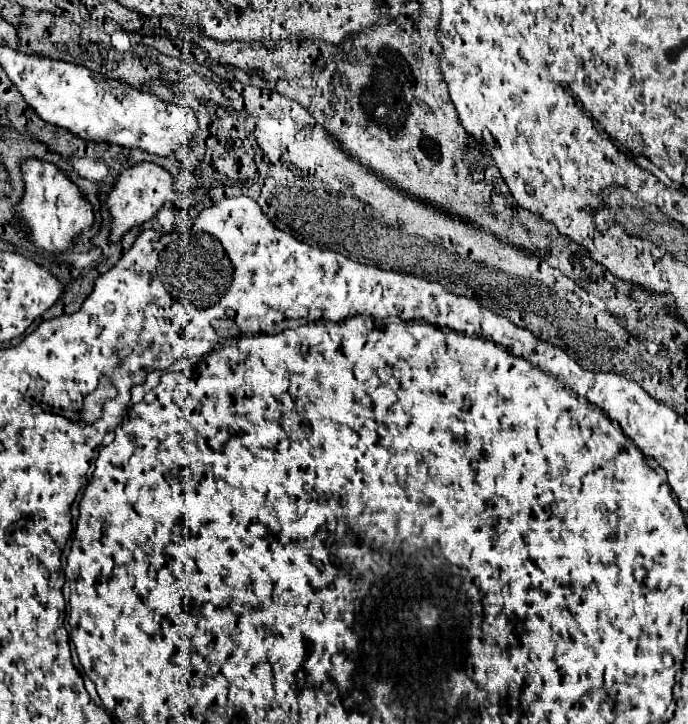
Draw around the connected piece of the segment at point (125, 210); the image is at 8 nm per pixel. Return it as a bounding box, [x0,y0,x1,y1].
[106,163,178,243]

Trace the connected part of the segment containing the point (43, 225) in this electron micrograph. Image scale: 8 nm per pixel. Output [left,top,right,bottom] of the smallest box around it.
[16,159,94,253]

